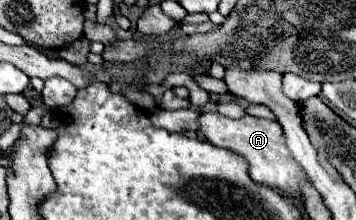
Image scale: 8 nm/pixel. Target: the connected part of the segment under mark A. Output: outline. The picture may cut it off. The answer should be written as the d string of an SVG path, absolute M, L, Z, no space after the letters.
M200 113L198 135L202 135L208 143L212 143L216 147L224 147L224 149L230 149L230 151L242 155L250 163L250 177L254 181L270 185L276 191L280 191L282 195L302 199L300 179L306 177L306 173L302 173L302 167L298 167L298 163L294 163L294 159L290 159L290 151L286 151L286 145L282 139L282 129L278 127L276 121L258 119L258 117L250 117L250 115L244 115L240 119L230 119L230 117L218 115L218 113Z

